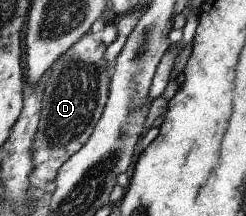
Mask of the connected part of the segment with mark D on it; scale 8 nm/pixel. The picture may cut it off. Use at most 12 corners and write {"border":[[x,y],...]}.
{"border":[[92,33],[43,92],[33,187],[87,143],[108,100],[107,46]]}

